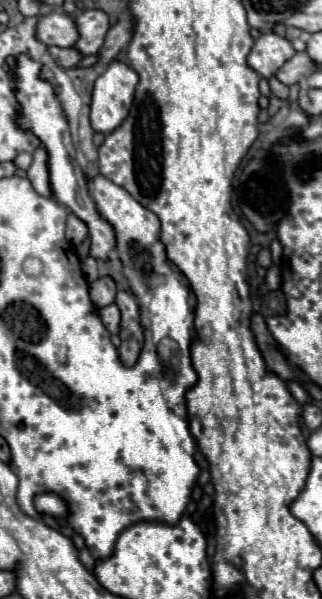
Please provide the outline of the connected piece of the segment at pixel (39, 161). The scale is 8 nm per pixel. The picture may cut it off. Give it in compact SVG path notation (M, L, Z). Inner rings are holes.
M39 147L33 155L33 163L27 169L27 177L33 185L33 189L43 195L43 197L51 197L51 189L49 189L49 175L47 175L47 155L45 149Z

